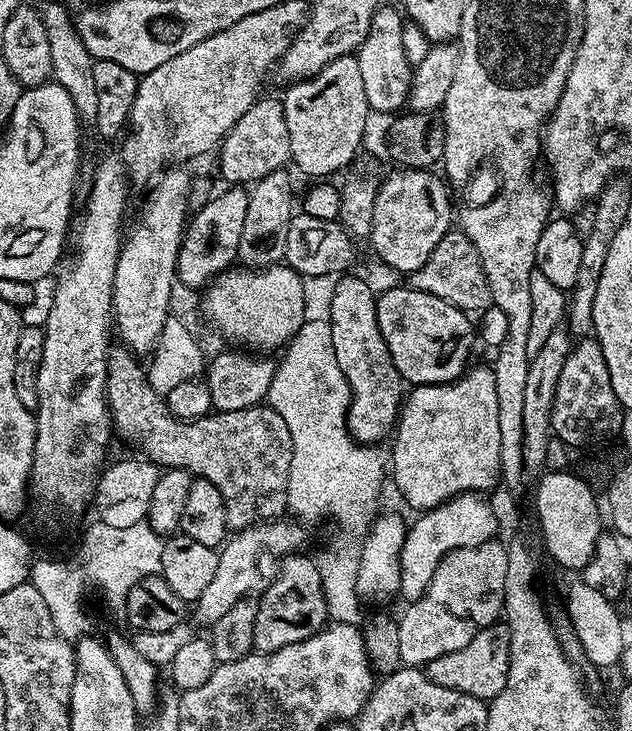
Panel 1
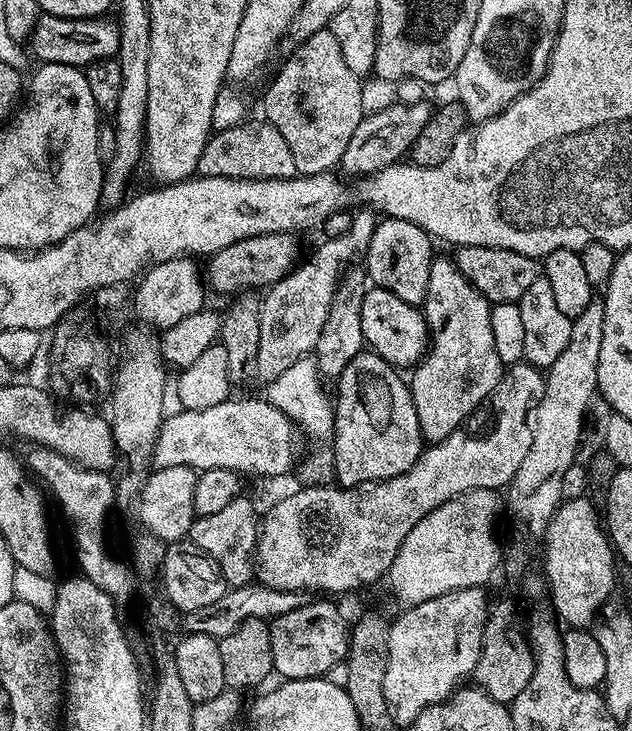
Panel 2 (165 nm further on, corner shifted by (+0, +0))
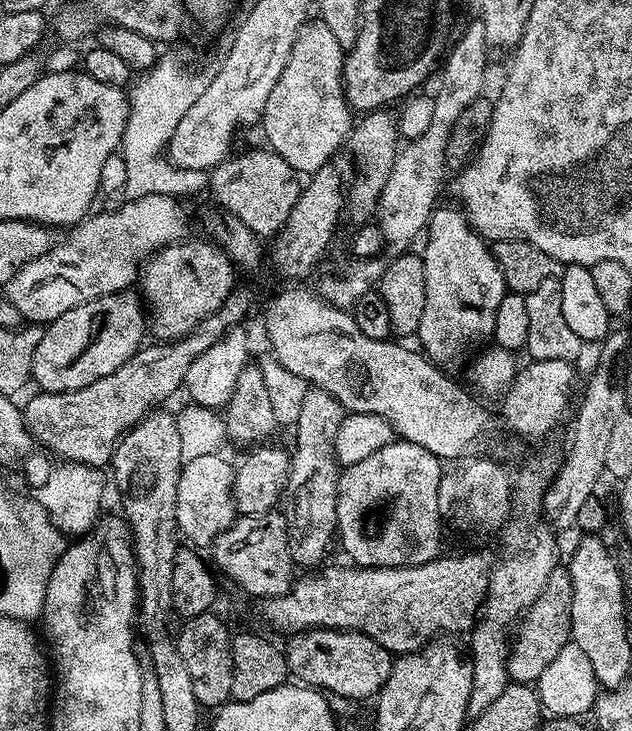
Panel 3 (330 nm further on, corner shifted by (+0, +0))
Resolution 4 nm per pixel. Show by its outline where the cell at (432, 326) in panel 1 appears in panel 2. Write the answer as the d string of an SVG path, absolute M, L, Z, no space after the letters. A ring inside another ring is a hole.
M372 286L363 296L361 317L367 347L376 351L387 364L398 370L406 370L415 367L423 359L430 343L430 333L424 313L417 305L403 302L385 288Z

